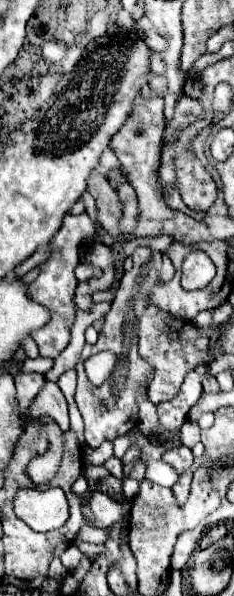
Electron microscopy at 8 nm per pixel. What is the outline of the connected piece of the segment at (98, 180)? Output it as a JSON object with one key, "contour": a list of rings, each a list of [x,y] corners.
{"contour":[[[94,173],[88,179],[88,191],[96,199],[96,209],[98,209],[98,219],[100,225],[116,239],[116,241],[126,241],[128,235],[124,235],[118,227],[122,219],[122,205],[118,199],[118,193],[108,185],[108,179],[104,175]]]}

